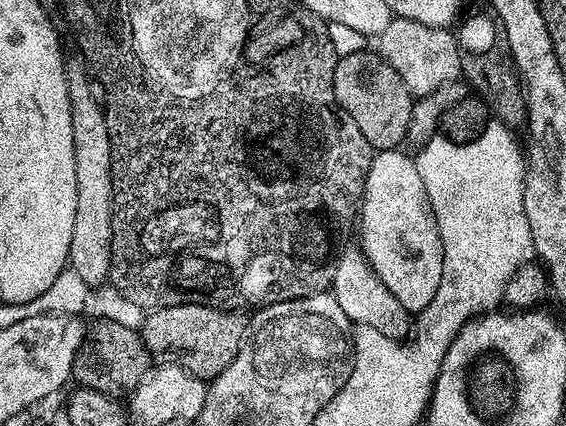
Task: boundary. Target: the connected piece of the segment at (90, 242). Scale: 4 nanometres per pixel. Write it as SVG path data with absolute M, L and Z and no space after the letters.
M72 81L70 104L72 105L72 127L77 143L77 174L79 175L80 200L76 215L76 229L71 237L69 262L75 262L80 274L84 275L92 288L96 279L107 266L108 246L108 152L107 134L104 134L104 111L97 95L87 86L87 81Z

